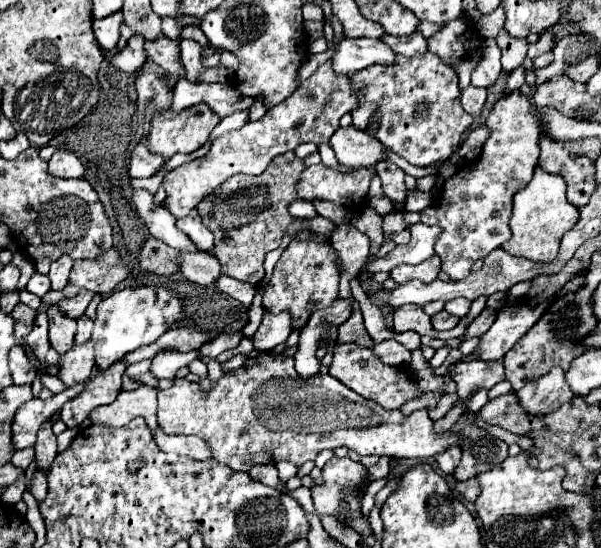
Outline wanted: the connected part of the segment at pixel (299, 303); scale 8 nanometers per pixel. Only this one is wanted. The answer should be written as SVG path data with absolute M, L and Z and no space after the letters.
M292 241L282 257L278 259L272 281L264 289L262 303L270 313L280 313L280 311L290 311L296 329L304 327L310 313L316 309L328 307L334 299L338 299L338 283L340 283L340 269L336 265L336 251L328 243L318 241Z

